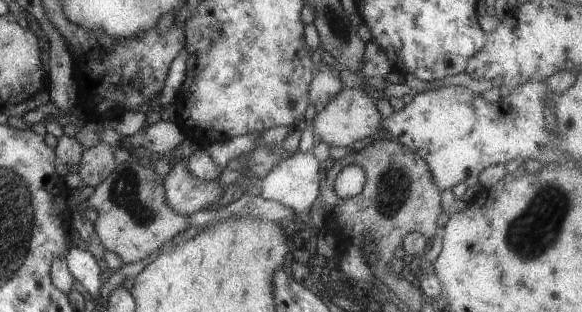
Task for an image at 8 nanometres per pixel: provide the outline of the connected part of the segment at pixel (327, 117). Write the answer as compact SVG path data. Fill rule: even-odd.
M359 87L342 89L312 118L312 134L315 140L328 146L347 148L357 140L370 138L380 129L379 112L373 97L367 96Z

